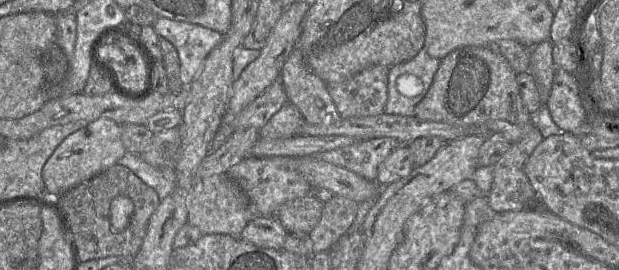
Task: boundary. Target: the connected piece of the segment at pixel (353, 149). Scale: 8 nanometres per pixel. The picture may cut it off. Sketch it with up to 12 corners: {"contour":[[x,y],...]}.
{"contour":[[374,138],[312,156],[376,181],[398,145]]}

